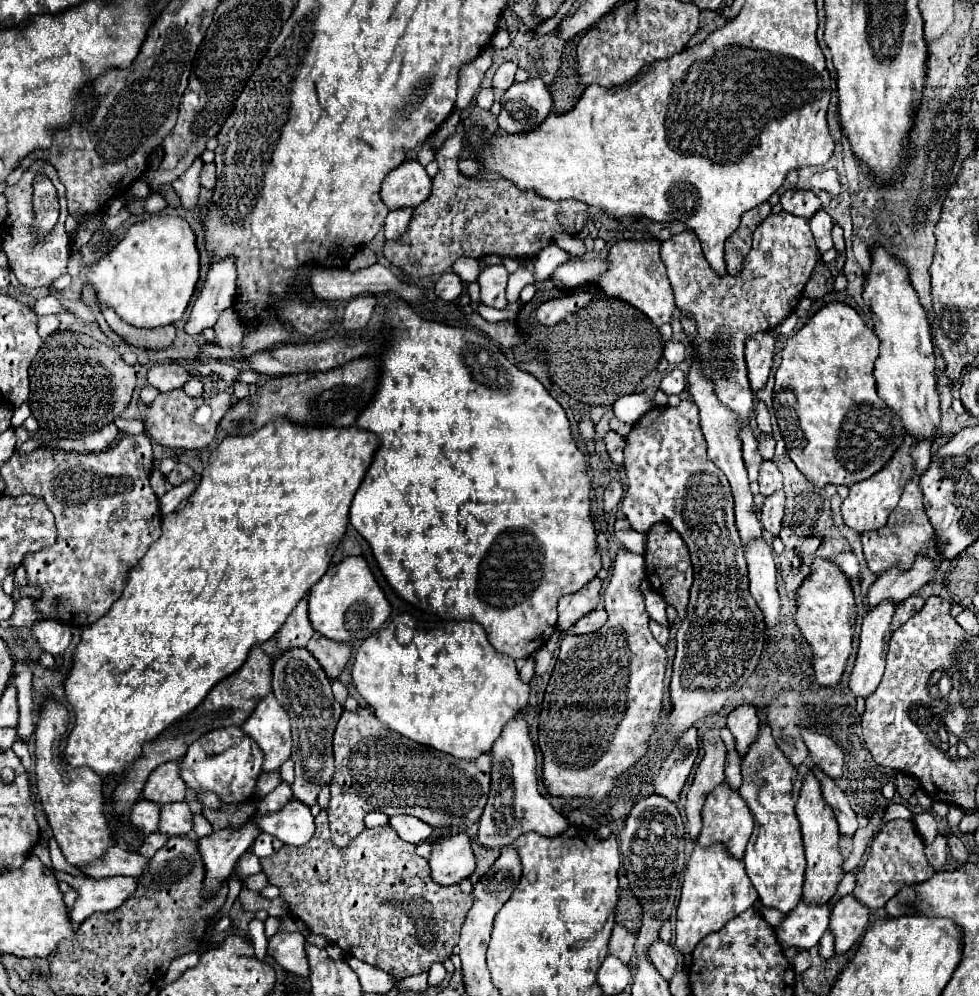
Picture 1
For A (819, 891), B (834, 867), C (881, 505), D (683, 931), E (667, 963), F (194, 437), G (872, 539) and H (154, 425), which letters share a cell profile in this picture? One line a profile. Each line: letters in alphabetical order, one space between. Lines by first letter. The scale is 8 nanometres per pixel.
A B
C
D
E
F H
G

